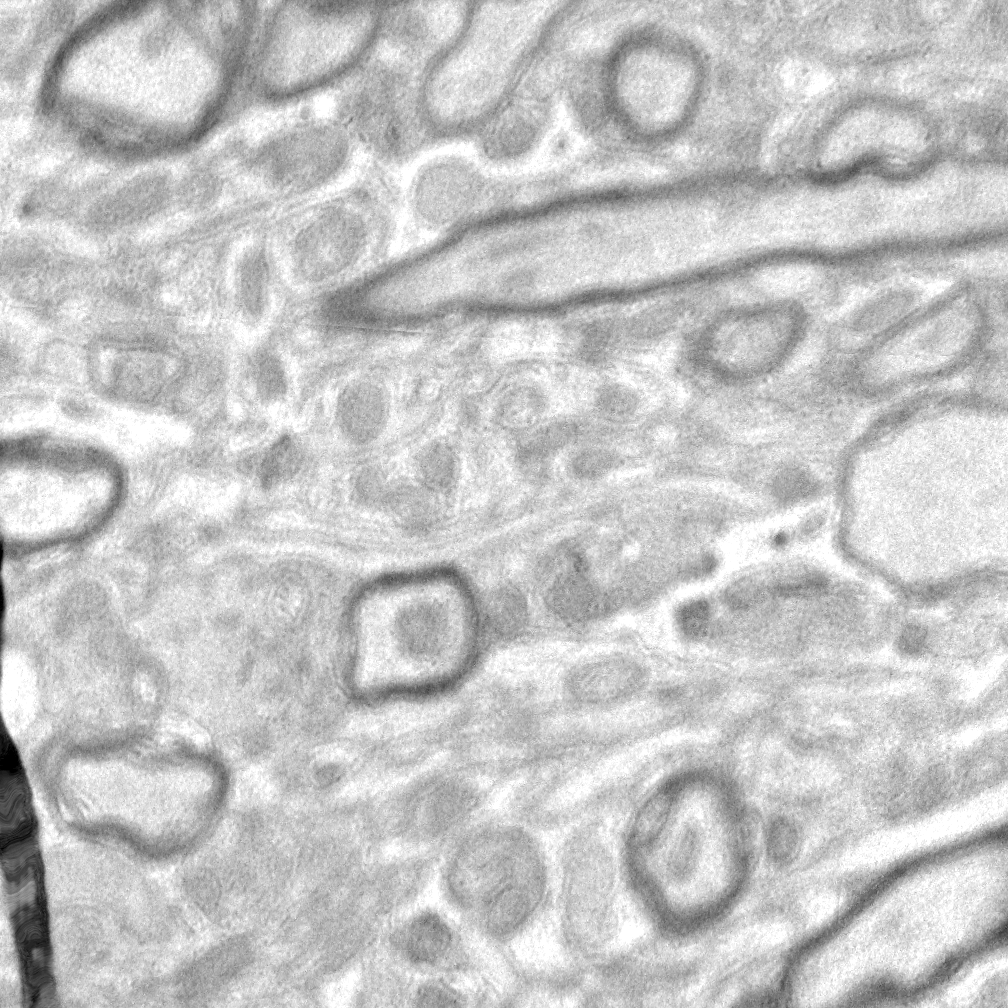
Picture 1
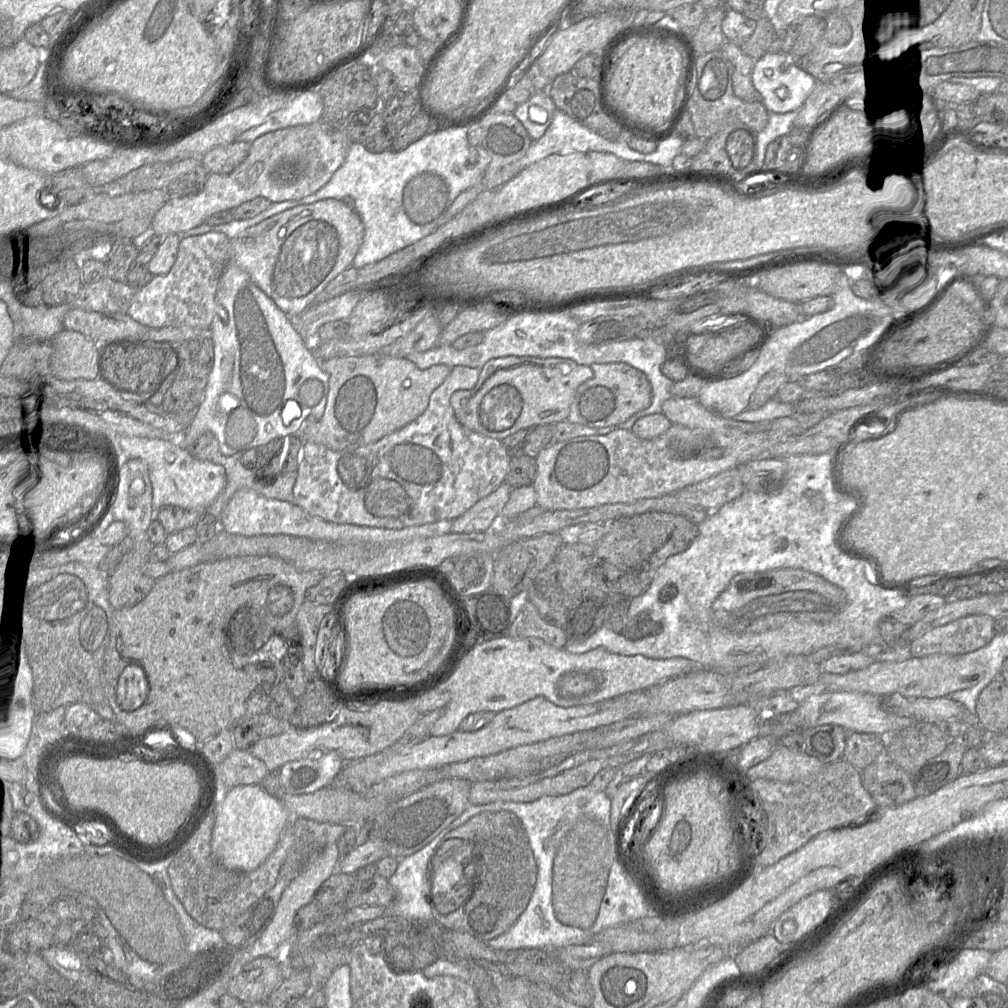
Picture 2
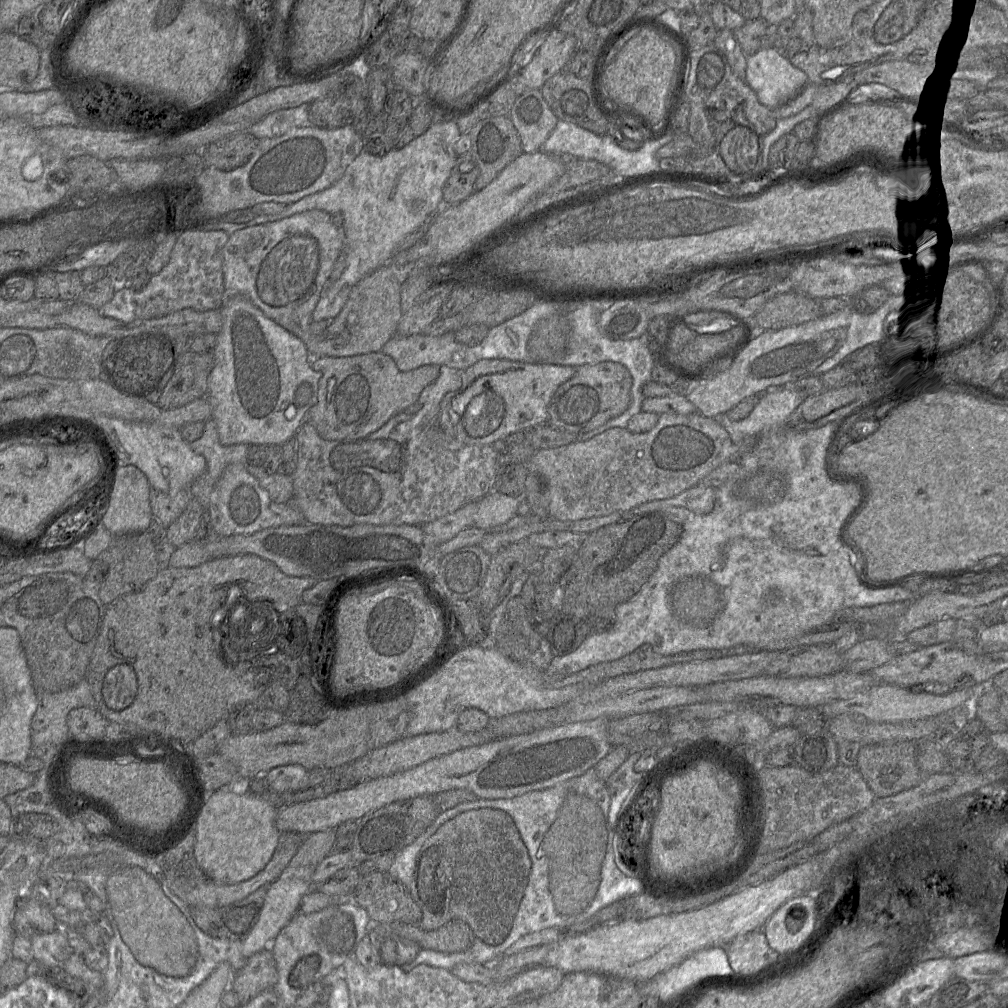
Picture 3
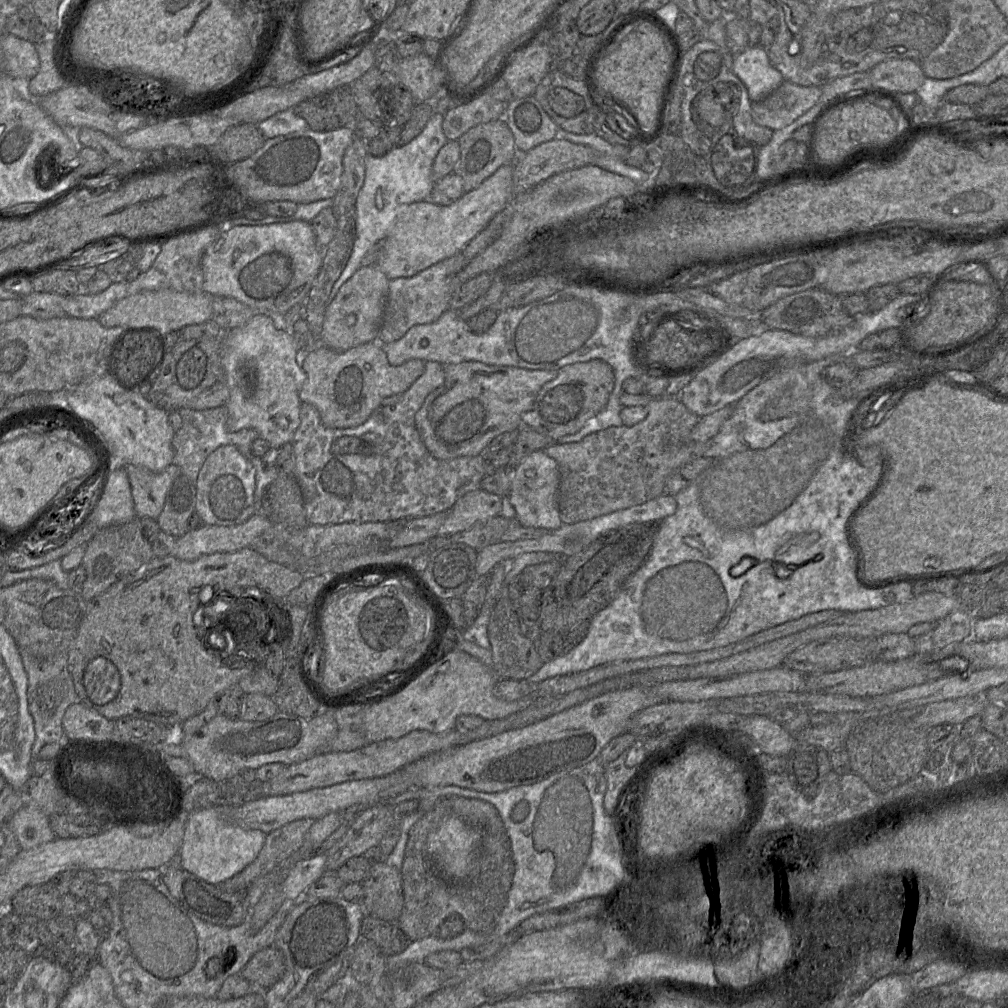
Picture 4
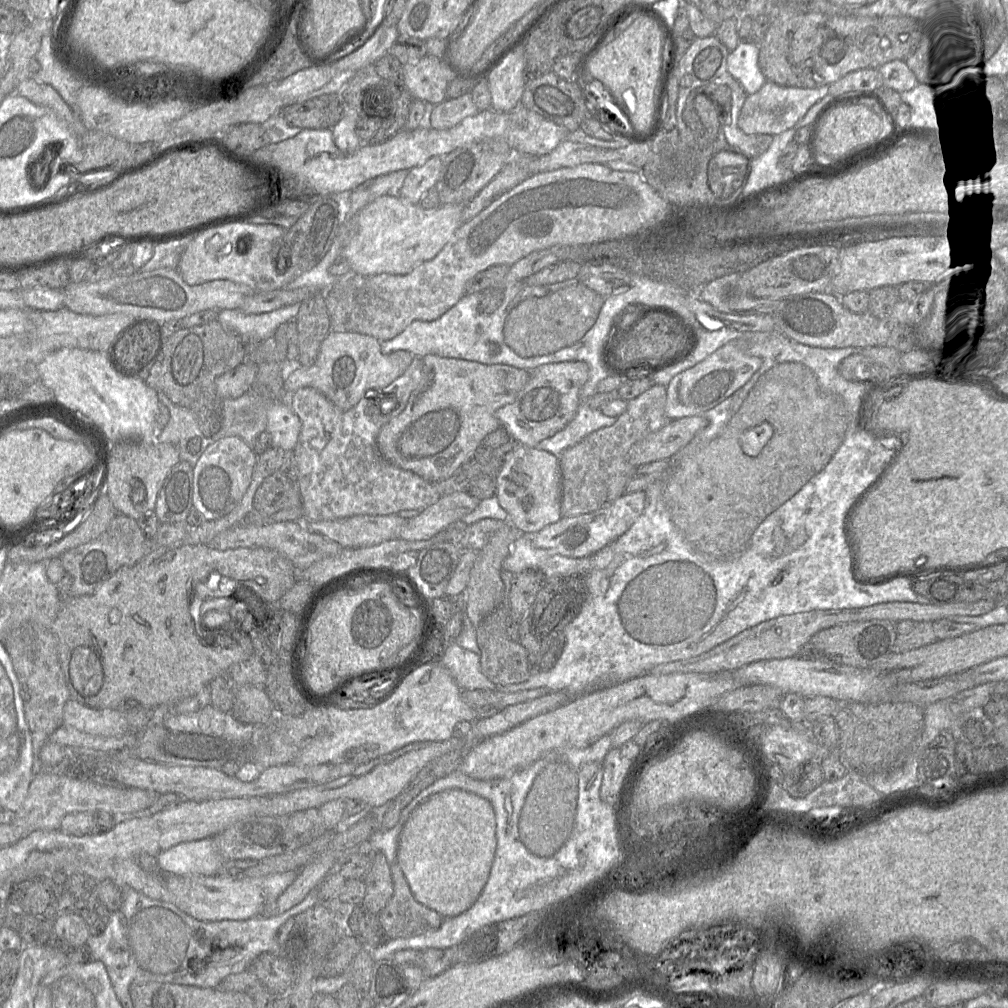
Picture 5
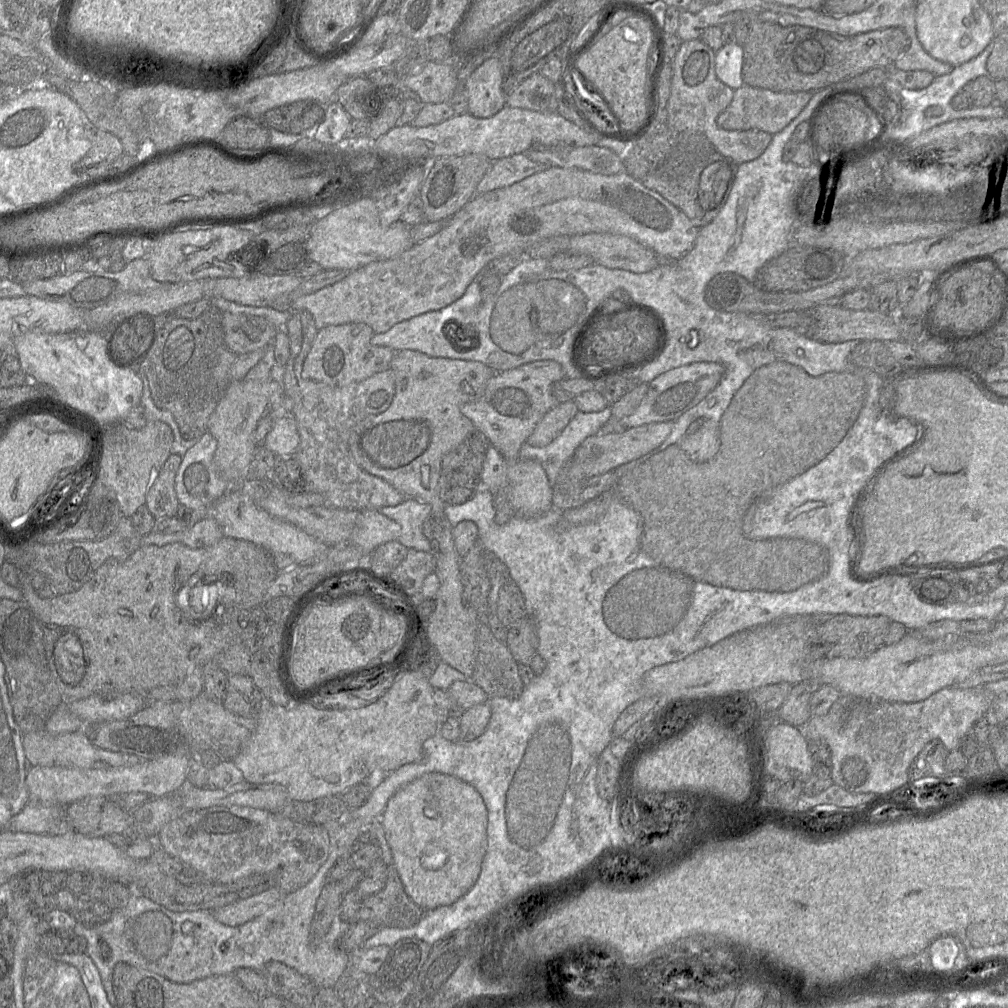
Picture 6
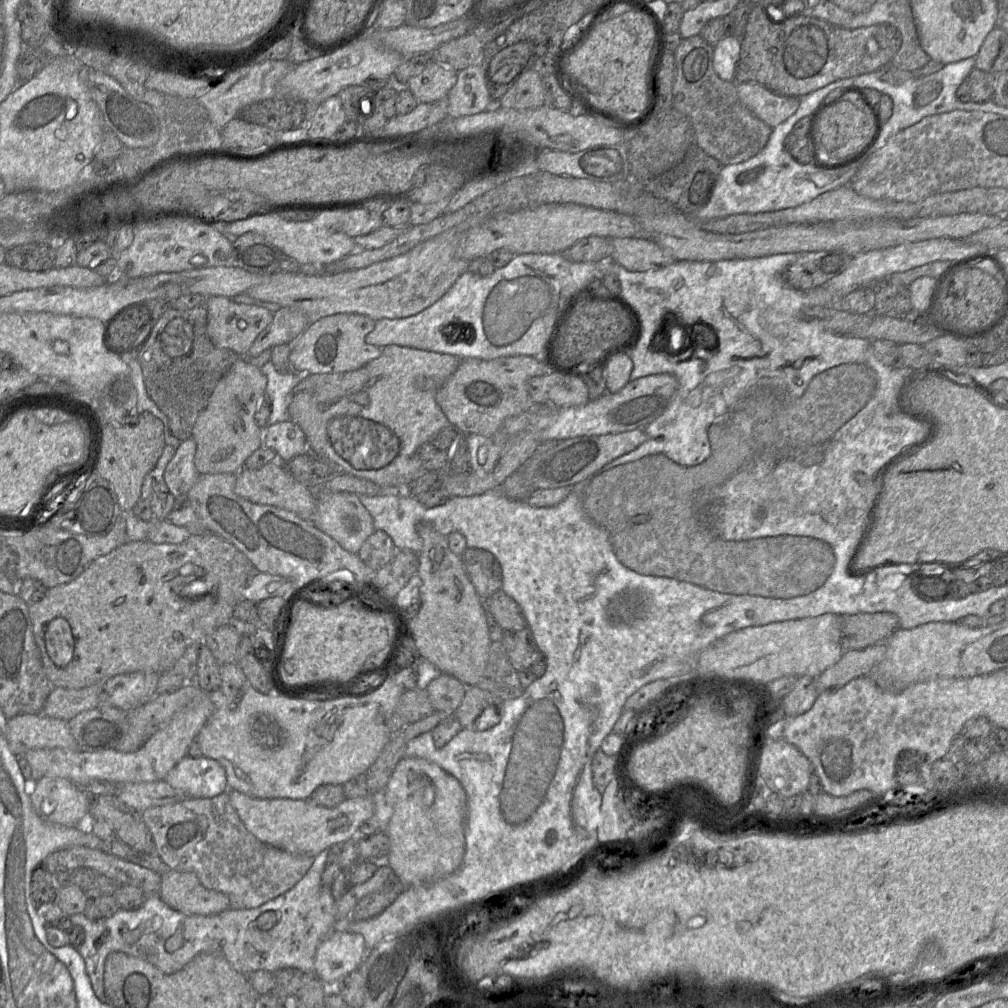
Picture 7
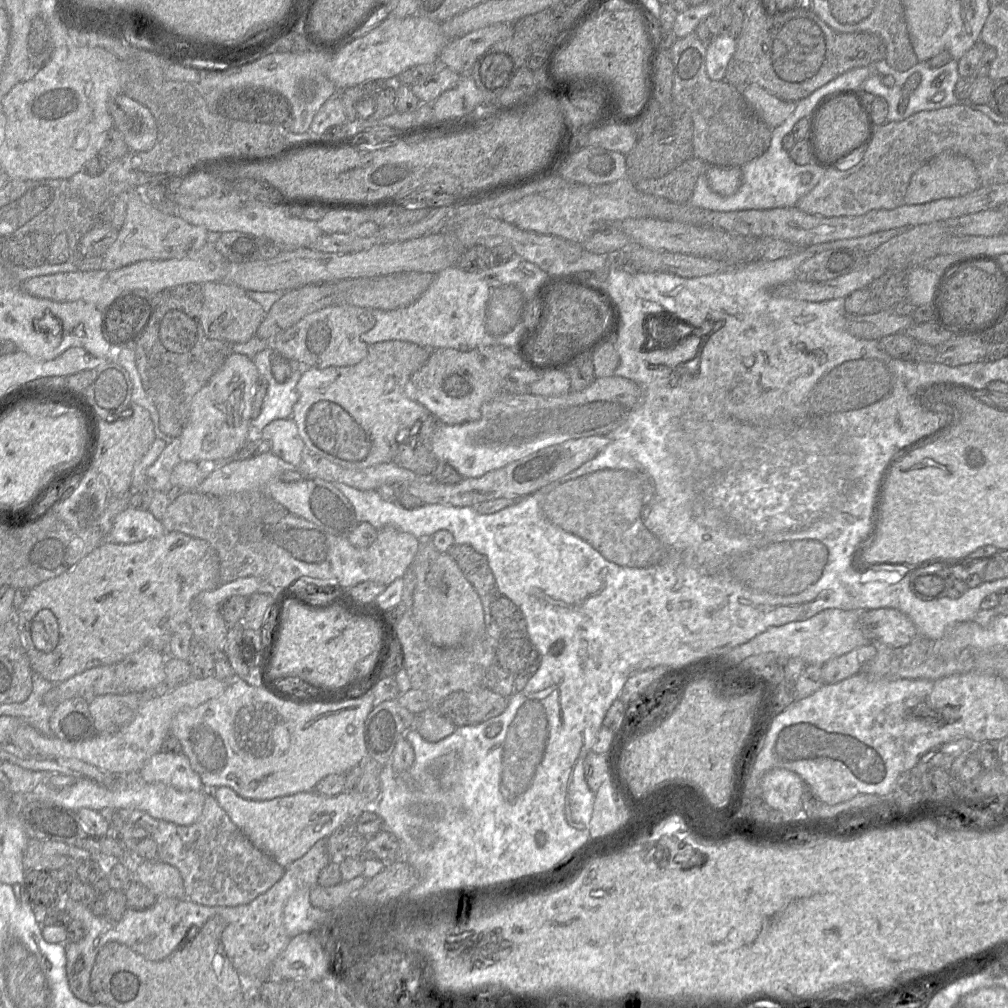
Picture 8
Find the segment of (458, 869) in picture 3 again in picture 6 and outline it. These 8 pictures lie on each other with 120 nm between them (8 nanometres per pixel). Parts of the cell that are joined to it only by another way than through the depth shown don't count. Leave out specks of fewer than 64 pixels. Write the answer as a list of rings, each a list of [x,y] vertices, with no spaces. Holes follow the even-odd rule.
[[[392,863],[387,868],[387,881],[378,893],[364,898],[357,919],[378,926],[406,928],[416,924],[425,911],[406,894],[400,876]]]

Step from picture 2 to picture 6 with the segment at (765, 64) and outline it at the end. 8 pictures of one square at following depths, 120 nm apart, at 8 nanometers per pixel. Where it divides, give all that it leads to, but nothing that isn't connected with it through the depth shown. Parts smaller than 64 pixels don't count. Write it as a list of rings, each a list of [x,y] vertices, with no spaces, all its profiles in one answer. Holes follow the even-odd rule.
[[[727,42],[716,52],[716,73],[718,77],[735,90],[743,86],[742,76],[743,44]]]

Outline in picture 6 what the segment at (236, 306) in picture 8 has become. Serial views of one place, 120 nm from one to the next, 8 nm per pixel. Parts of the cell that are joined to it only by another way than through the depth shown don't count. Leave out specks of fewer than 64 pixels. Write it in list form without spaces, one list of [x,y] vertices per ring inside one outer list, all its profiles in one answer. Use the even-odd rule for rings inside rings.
[[[223,313],[224,337],[228,348],[242,355],[269,345],[274,347],[274,338],[279,330],[269,320],[244,313]]]

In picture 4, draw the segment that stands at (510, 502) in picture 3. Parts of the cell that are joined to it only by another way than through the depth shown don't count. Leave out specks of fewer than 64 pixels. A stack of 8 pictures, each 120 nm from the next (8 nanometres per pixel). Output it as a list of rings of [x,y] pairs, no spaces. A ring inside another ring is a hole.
[[[477,489],[468,492],[447,512],[437,536],[450,536],[500,515],[503,497]]]

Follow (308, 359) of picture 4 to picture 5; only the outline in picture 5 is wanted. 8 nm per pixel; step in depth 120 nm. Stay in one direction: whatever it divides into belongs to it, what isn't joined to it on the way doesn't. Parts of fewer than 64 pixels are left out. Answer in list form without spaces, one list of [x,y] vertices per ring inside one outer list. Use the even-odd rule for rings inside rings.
[[[331,330],[311,366],[285,364],[283,388],[286,392],[293,393],[302,387],[313,387],[339,409],[346,411],[354,407],[368,390],[381,389],[391,384],[405,372],[414,357],[405,350],[383,354],[379,340],[367,334]]]

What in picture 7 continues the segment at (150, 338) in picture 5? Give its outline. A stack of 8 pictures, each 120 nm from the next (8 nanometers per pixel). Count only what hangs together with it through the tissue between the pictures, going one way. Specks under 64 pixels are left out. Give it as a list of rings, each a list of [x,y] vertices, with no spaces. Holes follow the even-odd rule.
[[[134,305],[117,314],[108,327],[107,341],[115,353],[135,352],[147,342],[153,320],[147,305]]]

